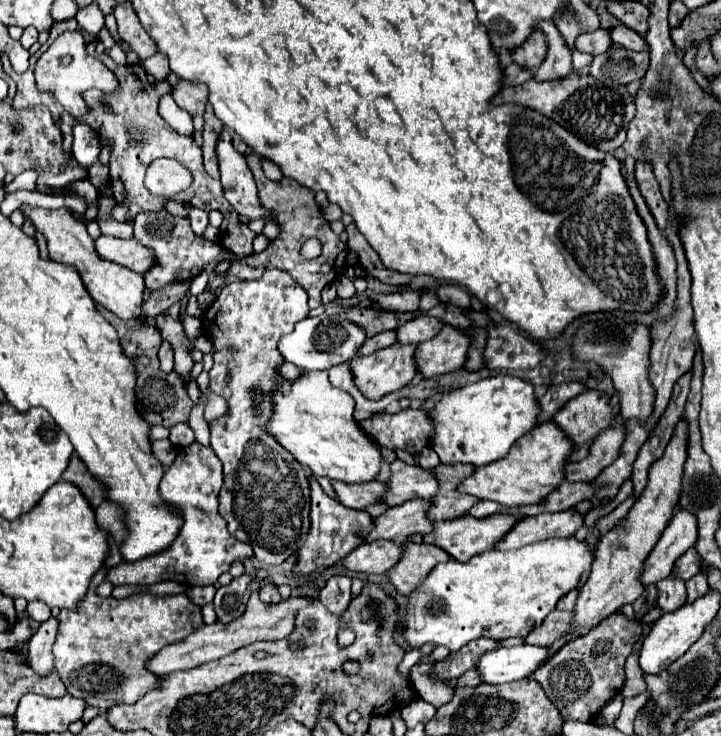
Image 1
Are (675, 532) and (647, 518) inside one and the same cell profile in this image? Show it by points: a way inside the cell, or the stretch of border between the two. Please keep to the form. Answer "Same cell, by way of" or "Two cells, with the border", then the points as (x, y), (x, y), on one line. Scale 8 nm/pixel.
Two cells, with the border (645, 587), (638, 580), (639, 575), (642, 573), (646, 558), (648, 558), (654, 546), (662, 537), (676, 508)

